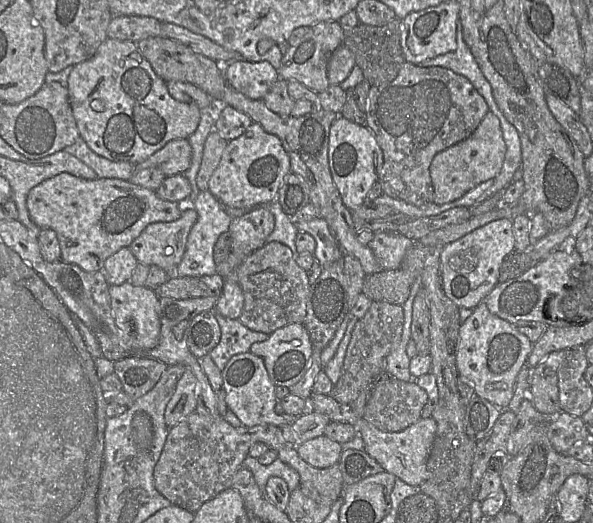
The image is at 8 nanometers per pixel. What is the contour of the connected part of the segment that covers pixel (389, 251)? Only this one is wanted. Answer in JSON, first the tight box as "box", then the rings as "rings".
{"box":[367,231,415,270],"rings":[[[377,231],[367,245],[384,270],[393,270],[400,267],[405,254],[414,243],[415,241],[398,232]]]}

